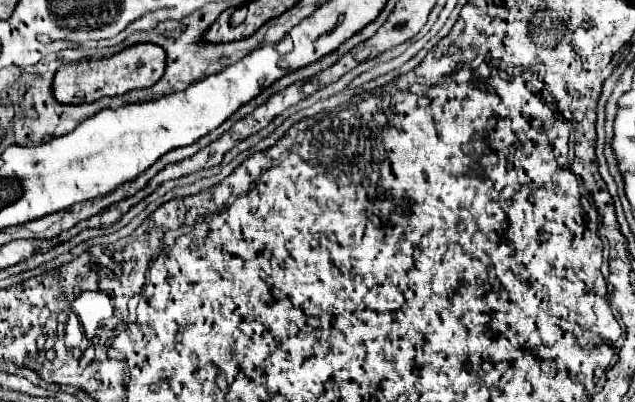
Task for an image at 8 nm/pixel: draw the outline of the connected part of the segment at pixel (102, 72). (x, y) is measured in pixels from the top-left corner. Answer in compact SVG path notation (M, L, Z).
M141 43L123 49L121 53L99 59L99 61L83 61L61 65L53 77L53 95L63 105L81 105L93 103L101 97L115 97L123 95L133 89L145 89L155 85L165 73L165 51L153 43Z

